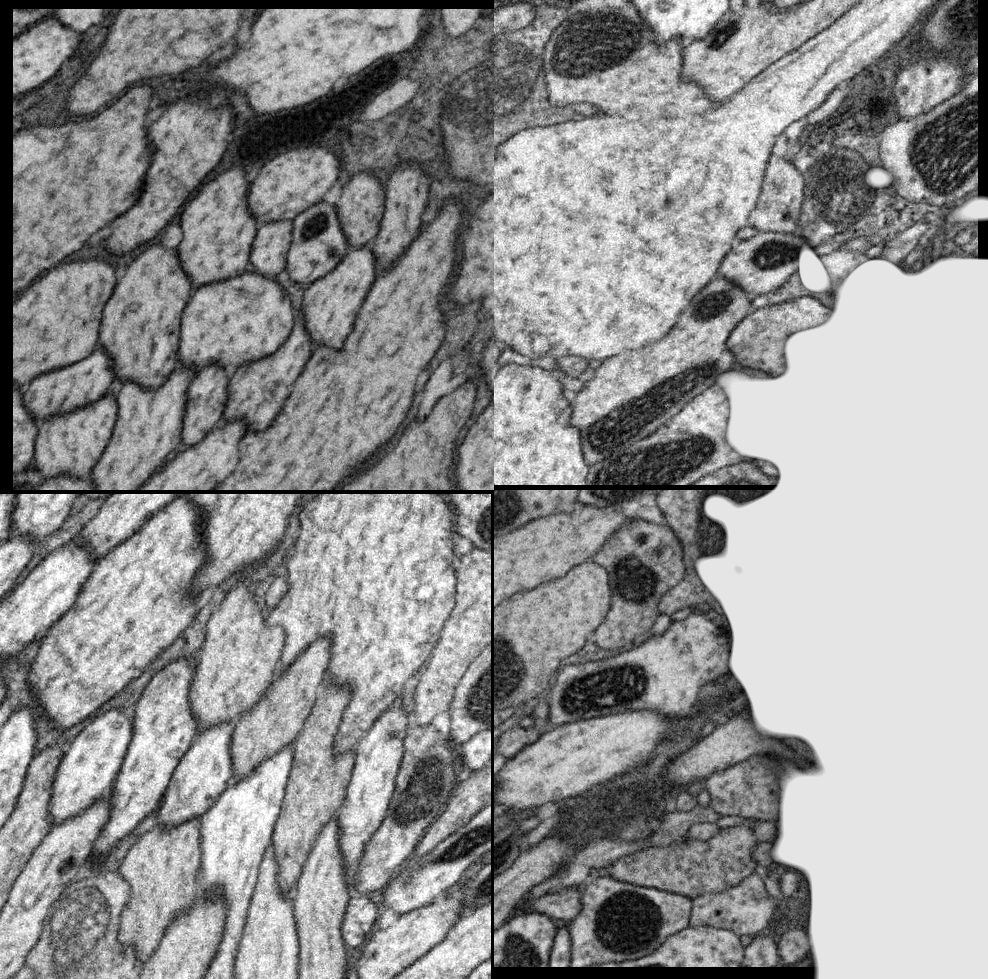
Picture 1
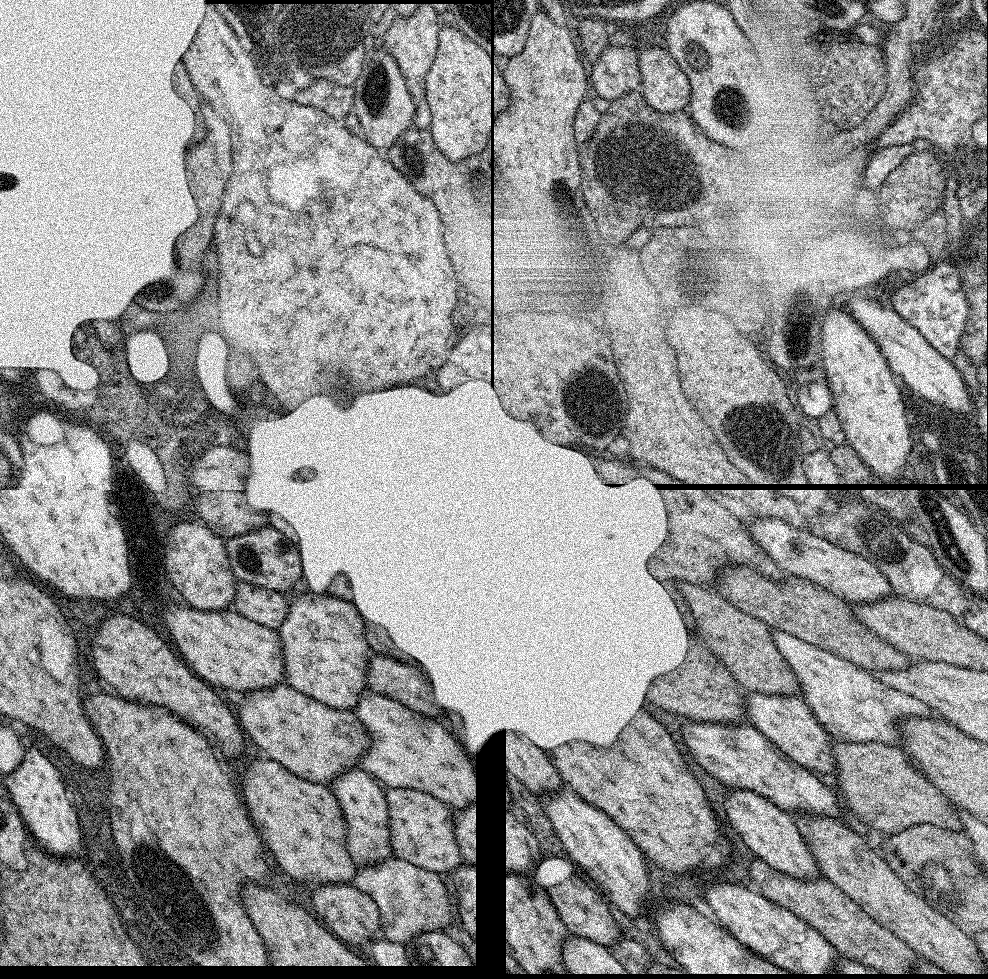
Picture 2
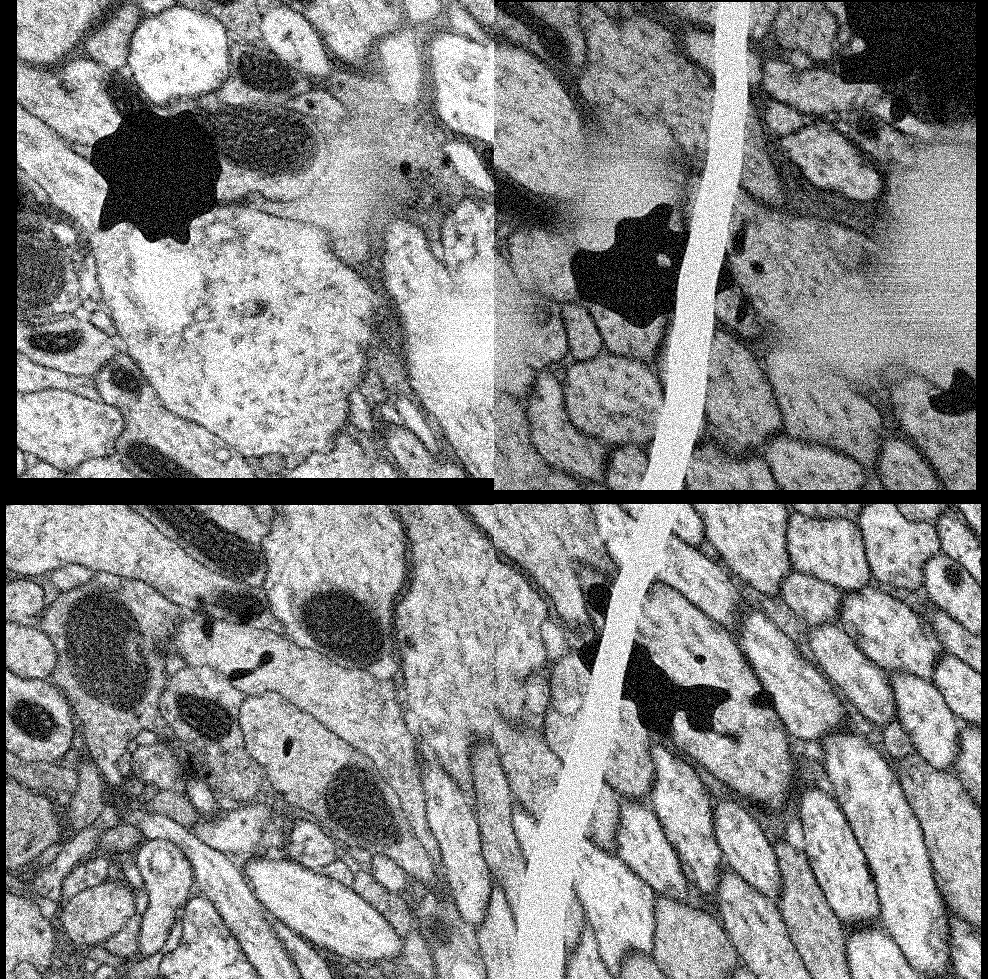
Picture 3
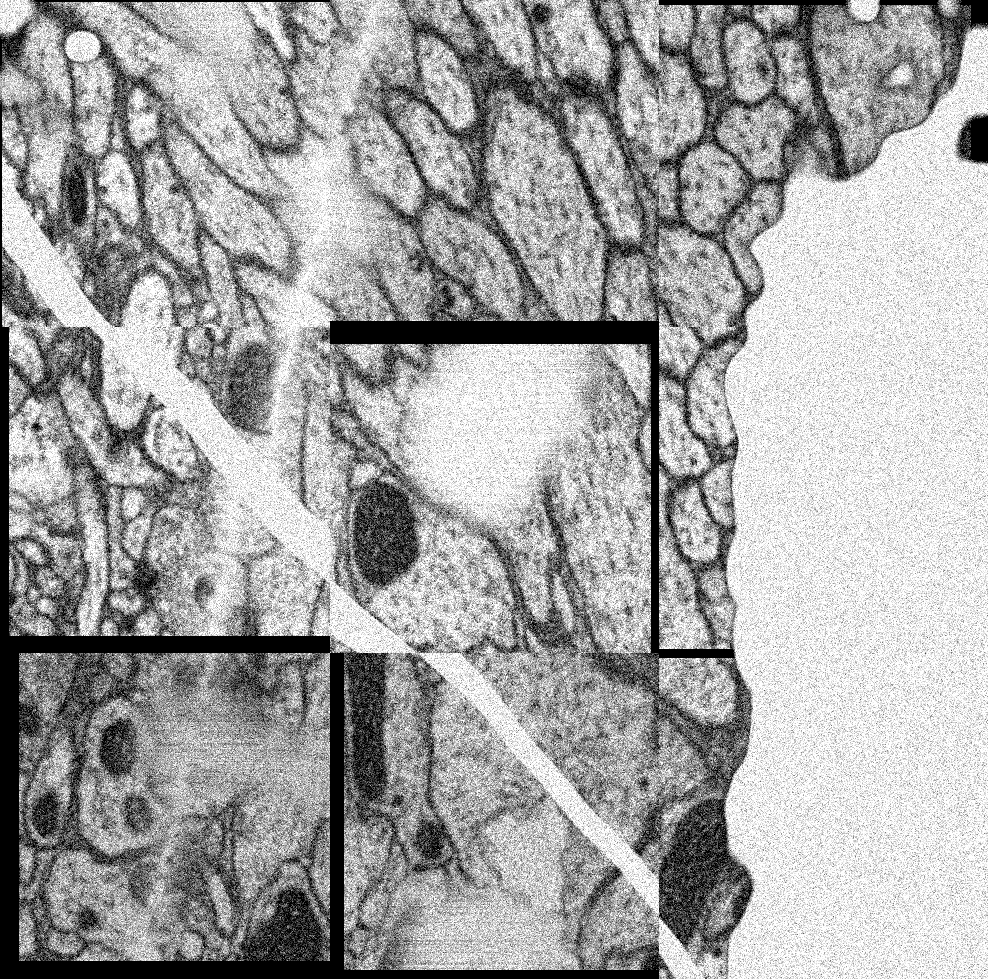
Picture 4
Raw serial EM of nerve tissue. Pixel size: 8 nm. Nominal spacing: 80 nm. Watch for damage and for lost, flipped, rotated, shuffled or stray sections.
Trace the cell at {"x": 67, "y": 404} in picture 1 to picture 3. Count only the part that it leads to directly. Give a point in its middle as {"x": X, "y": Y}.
{"x": 811, "y": 474}

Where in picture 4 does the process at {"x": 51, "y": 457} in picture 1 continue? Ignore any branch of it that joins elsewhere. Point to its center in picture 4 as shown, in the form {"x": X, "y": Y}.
{"x": 711, "y": 185}

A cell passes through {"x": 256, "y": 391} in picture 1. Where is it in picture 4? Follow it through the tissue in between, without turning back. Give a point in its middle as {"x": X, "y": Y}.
{"x": 663, "y": 425}

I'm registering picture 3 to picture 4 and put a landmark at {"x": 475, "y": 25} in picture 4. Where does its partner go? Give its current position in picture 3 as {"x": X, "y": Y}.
{"x": 797, "y": 831}

